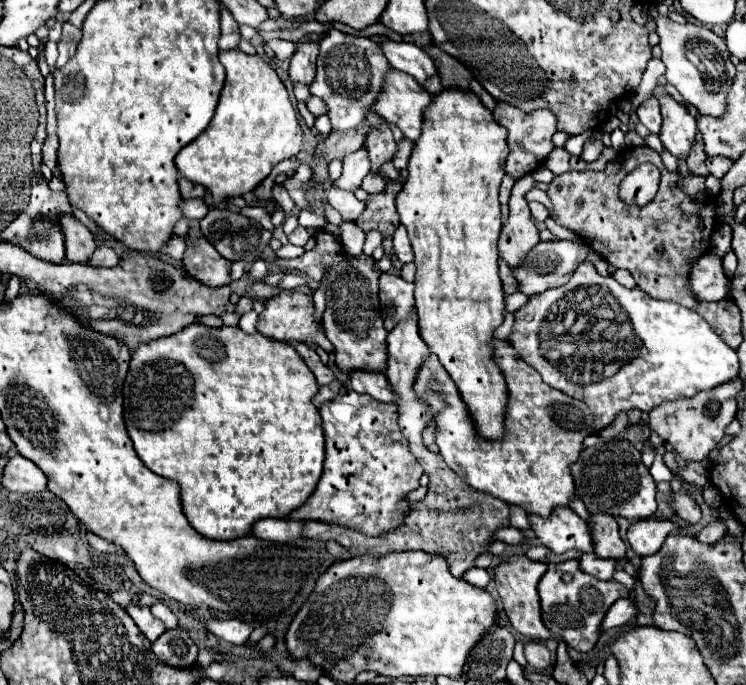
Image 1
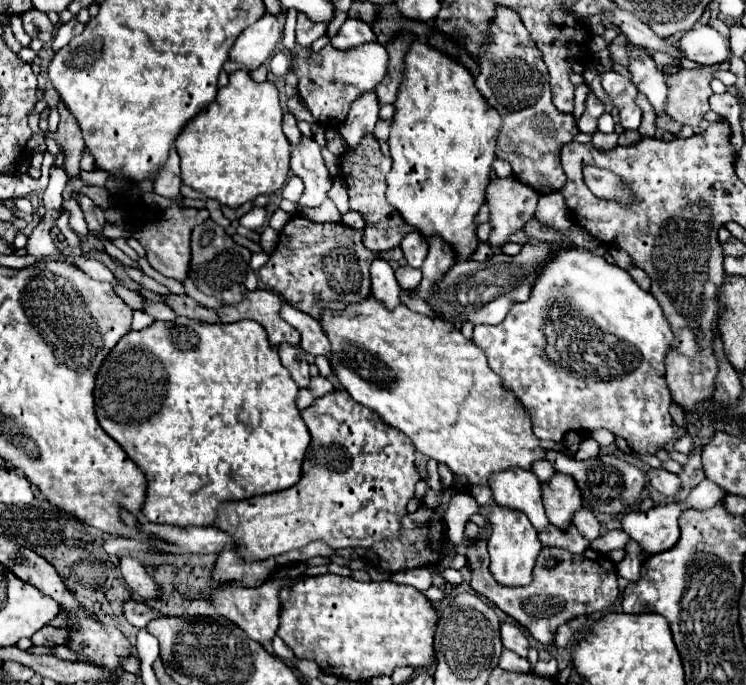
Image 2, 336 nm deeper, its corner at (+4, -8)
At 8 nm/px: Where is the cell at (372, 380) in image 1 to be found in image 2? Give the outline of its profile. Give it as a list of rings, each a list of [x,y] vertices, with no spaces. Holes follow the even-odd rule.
[[[283,304],[281,308],[281,316],[301,334],[301,348],[313,356],[323,354],[325,358],[329,358],[331,362],[331,344],[321,328],[321,324],[317,324],[317,320],[313,320],[311,316],[305,316],[303,312],[297,312],[297,308]]]

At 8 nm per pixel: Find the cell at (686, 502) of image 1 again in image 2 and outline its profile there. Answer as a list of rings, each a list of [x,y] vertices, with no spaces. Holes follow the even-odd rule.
[[[651,468],[649,470],[649,482],[651,482],[651,486],[657,492],[661,492],[661,494],[665,494],[669,498],[673,498],[675,494],[681,492],[681,480],[679,480],[679,476],[675,476],[675,474],[667,472],[667,470],[655,470],[655,468]]]

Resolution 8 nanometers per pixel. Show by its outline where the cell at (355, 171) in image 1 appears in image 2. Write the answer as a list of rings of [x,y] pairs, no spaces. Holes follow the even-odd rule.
[[[369,92],[369,96],[361,96],[357,104],[353,104],[349,116],[345,118],[345,124],[341,124],[339,132],[347,146],[351,150],[357,150],[361,146],[361,140],[367,132],[375,130],[375,122],[379,120],[379,104],[375,98],[375,92]]]

